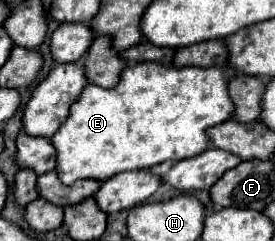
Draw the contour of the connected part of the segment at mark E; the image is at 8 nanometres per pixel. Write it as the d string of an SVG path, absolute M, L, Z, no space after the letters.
M133 63L123 69L115 87L103 89L87 85L77 101L71 105L67 119L61 123L51 143L57 151L57 177L63 185L81 179L107 181L123 171L149 169L165 161L181 161L203 153L209 145L205 131L227 121L233 113L233 103L227 95L227 65L223 67L165 67L159 63Z

